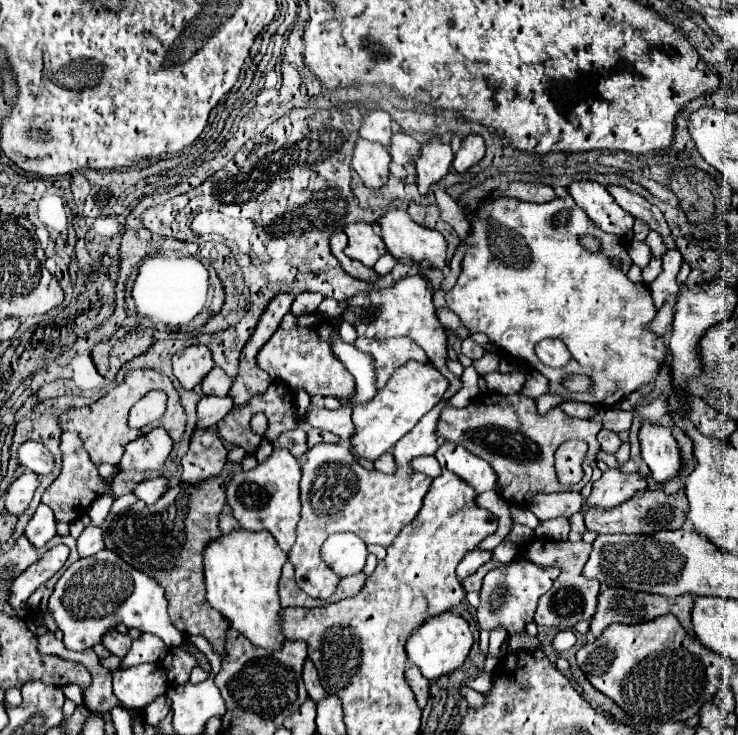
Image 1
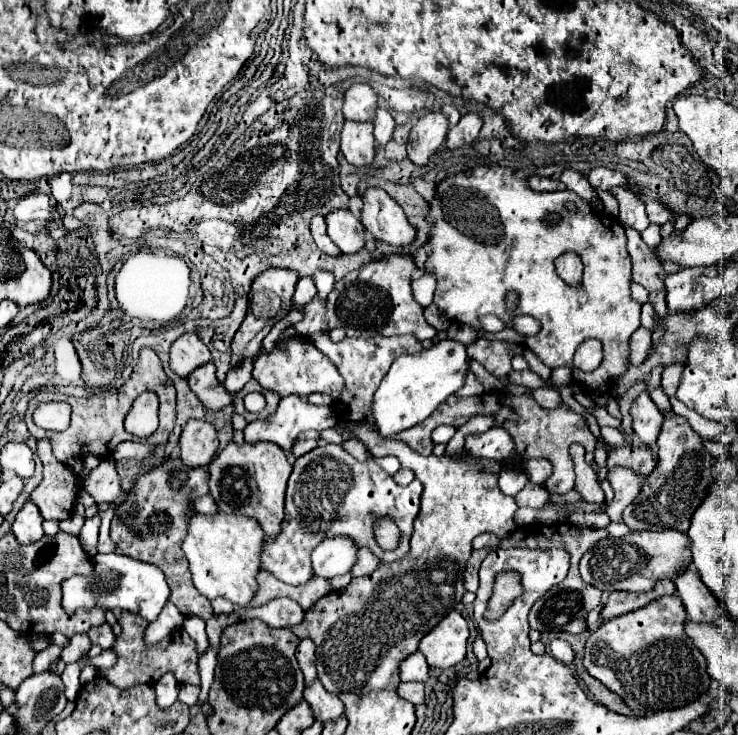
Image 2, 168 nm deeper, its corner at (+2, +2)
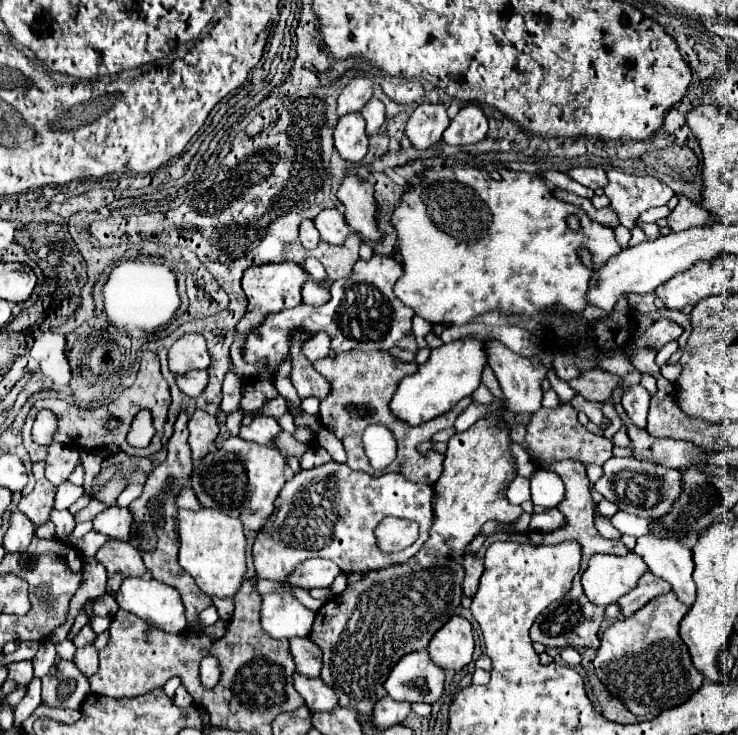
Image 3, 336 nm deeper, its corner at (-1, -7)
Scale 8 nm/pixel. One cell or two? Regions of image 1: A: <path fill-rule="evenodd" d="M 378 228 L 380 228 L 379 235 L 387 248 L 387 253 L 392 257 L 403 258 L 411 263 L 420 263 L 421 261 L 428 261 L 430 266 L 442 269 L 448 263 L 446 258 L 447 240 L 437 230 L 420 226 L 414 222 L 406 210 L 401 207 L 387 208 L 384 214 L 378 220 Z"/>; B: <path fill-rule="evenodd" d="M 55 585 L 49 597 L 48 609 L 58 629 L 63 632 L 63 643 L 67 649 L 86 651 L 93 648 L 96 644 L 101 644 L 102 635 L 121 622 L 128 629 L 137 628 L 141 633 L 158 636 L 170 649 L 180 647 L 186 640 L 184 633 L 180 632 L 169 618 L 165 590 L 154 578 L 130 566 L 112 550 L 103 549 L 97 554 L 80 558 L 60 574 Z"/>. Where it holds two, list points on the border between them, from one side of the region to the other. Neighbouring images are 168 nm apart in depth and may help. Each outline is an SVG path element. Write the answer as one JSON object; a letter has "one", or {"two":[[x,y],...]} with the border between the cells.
{"A":"one","B":"one"}

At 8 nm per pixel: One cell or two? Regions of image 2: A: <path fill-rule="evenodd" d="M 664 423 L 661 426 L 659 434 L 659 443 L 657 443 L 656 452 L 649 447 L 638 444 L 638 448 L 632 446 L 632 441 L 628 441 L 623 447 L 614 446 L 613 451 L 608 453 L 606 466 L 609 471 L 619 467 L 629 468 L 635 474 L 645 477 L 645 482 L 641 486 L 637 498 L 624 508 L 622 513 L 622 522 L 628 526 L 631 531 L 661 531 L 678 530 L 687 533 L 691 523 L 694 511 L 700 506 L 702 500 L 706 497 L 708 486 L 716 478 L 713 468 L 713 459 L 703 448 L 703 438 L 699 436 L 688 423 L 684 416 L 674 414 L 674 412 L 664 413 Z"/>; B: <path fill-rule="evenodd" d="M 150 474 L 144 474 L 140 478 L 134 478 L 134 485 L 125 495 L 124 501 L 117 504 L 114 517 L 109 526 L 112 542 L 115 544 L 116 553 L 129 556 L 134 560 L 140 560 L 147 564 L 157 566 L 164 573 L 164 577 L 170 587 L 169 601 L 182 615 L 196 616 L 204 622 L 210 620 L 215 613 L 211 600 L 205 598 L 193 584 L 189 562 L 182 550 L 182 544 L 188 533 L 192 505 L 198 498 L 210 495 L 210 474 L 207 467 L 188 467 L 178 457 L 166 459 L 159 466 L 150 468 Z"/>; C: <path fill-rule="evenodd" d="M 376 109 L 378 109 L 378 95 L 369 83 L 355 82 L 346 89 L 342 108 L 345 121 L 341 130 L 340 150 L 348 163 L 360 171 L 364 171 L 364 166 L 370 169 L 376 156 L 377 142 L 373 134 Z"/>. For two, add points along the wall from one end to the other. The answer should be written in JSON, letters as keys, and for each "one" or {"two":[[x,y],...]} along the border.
{"A":{"two":[[656,452],[655,465],[645,477]]},"B":"one","C":{"two":[[345,120],[370,121],[372,123]]}}

